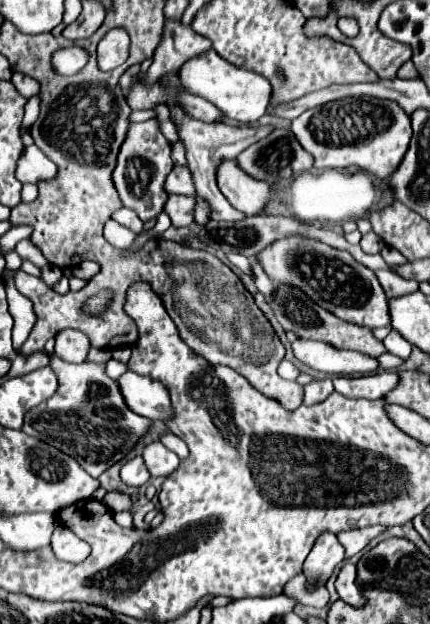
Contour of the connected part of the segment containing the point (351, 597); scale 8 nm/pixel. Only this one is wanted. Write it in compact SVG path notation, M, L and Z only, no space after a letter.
M344 563L338 571L338 577L336 577L336 591L338 591L342 601L346 601L354 607L360 607L364 603L364 597L360 595L354 579L356 579L356 565Z

